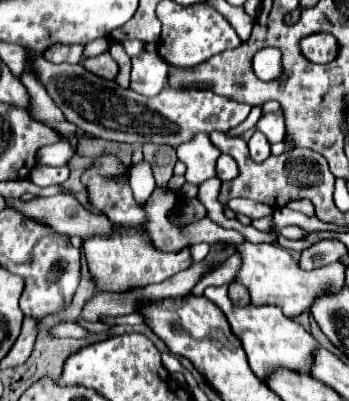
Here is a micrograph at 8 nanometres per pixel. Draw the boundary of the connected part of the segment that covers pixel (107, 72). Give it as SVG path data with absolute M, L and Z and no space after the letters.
M102 53L98 57L92 57L92 59L86 59L82 63L84 67L88 67L88 71L92 71L94 75L100 75L104 79L116 79L118 75L118 63L110 57L110 53Z

